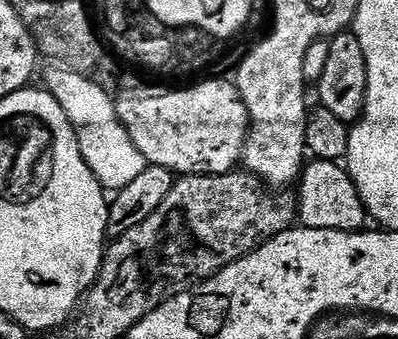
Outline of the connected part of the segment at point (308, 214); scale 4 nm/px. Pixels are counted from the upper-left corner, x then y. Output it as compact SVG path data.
M324 159L308 162L297 180L298 187L297 219L302 226L338 231L362 231L368 226L369 216L361 201L361 193L357 193L357 185L342 162Z

